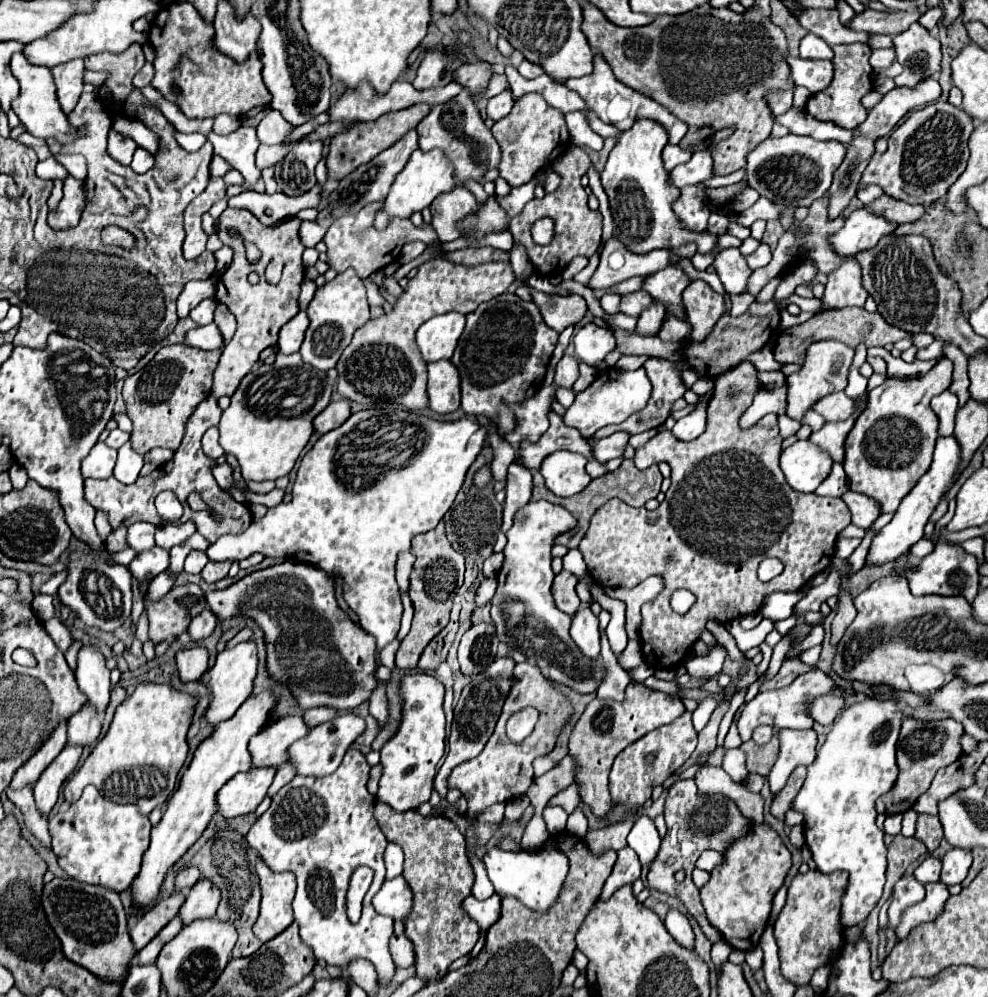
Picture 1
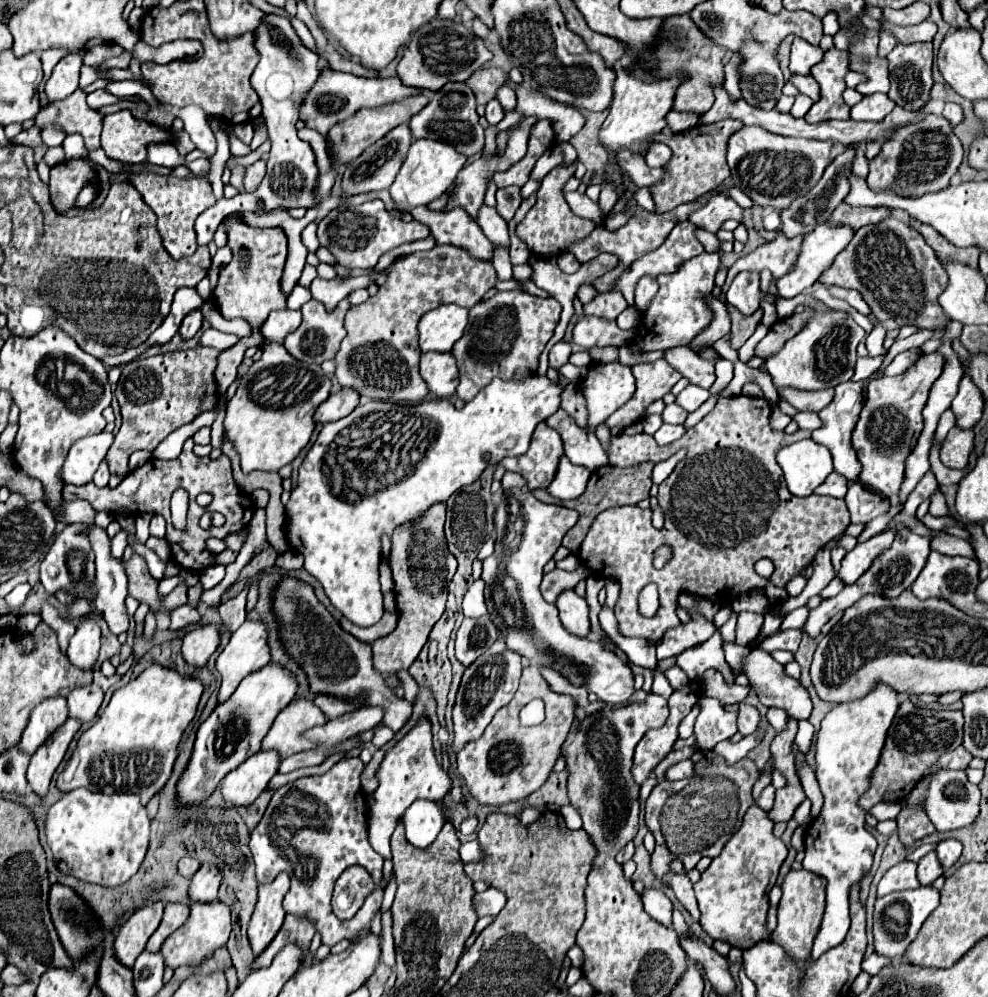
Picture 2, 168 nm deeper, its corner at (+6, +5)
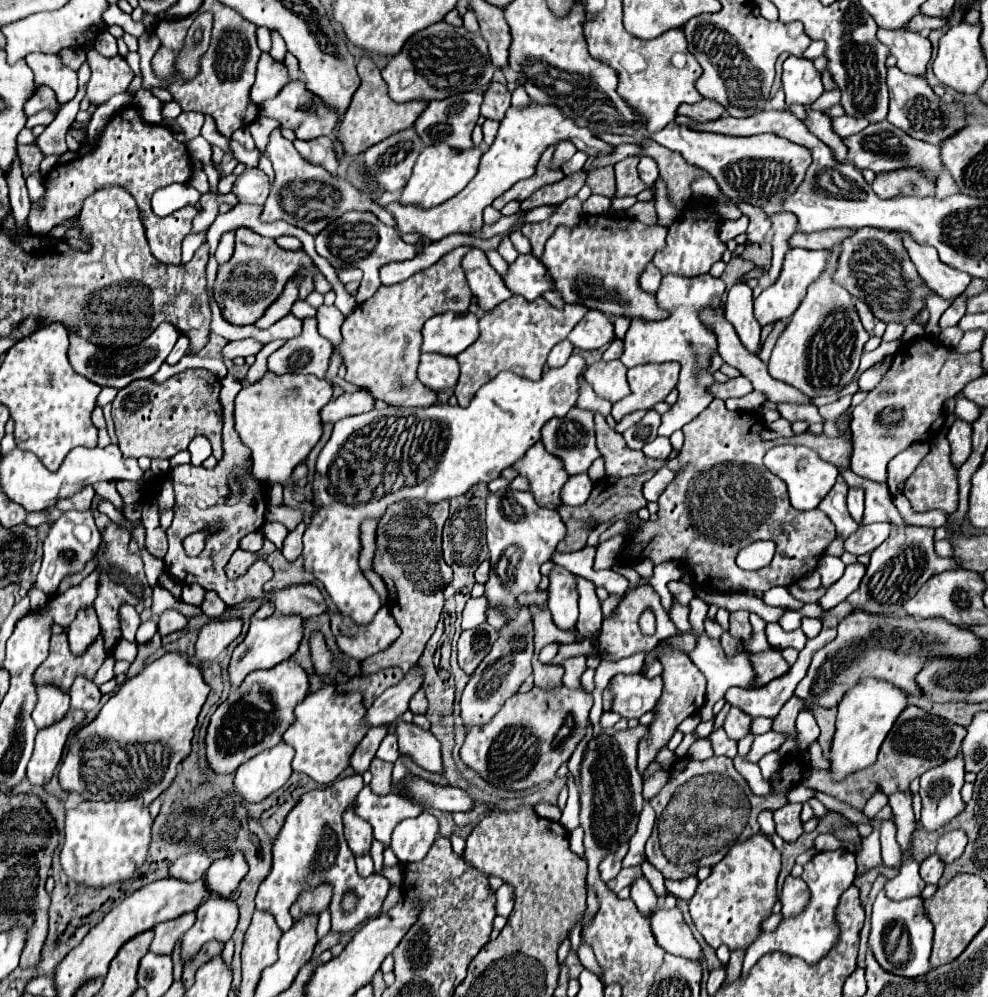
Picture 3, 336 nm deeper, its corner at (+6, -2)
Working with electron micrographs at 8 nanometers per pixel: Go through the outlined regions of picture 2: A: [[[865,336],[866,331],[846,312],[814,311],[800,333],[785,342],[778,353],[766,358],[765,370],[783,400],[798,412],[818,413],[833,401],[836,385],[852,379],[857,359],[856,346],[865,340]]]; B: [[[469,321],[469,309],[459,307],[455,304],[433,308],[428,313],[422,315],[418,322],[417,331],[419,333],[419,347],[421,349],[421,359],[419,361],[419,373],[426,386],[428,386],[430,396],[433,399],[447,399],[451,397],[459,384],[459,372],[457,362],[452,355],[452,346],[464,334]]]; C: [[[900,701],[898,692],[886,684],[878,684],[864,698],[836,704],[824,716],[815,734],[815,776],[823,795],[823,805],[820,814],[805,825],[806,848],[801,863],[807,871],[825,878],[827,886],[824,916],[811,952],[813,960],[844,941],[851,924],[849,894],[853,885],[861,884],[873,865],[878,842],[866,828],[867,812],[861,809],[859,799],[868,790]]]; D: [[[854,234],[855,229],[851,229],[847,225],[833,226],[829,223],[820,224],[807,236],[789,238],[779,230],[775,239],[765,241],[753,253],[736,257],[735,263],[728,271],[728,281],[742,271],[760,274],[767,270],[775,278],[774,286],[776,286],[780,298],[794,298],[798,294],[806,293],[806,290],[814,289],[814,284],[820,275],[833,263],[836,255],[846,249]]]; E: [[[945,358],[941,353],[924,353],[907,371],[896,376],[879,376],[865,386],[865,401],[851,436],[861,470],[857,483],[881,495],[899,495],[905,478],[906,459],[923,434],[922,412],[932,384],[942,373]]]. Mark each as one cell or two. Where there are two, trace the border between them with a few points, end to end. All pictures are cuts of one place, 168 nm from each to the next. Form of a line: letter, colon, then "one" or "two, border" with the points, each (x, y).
A: two, border (833, 388), (802, 390), (786, 387), (781, 393)
B: two, border (421, 352), (436, 351), (450, 352)
C: one
D: two, border (803, 236), (800, 242), (800, 251), (792, 269), (775, 280)
E: one

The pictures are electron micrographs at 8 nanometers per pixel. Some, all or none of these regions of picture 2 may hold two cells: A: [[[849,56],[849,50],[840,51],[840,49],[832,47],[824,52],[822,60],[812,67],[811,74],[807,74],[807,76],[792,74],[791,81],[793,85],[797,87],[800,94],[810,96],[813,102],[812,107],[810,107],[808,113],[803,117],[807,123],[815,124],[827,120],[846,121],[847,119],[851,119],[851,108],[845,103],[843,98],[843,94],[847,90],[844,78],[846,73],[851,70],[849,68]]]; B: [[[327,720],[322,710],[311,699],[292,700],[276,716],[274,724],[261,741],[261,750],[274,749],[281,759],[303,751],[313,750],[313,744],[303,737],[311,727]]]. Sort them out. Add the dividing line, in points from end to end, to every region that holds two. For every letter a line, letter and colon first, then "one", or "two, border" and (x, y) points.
A: two, border (811, 74), (819, 88), (819, 96), (813, 102)
B: one

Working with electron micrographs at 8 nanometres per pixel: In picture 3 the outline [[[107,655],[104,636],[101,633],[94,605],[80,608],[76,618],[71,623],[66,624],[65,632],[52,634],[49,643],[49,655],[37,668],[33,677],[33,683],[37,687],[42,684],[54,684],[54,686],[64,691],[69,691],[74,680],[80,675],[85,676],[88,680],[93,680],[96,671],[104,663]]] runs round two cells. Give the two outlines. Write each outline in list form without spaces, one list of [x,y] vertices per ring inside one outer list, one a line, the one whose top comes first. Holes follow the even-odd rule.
[[[94,605],[80,608],[76,618],[66,624],[65,633],[72,653],[79,655],[85,652],[96,637],[102,634]]]
[[[65,632],[52,634],[49,655],[37,668],[33,683],[37,687],[42,684],[54,684],[64,691],[69,691],[74,680],[80,675],[85,676],[88,680],[93,680],[107,655],[102,634],[96,637],[92,645],[79,655],[70,651]]]

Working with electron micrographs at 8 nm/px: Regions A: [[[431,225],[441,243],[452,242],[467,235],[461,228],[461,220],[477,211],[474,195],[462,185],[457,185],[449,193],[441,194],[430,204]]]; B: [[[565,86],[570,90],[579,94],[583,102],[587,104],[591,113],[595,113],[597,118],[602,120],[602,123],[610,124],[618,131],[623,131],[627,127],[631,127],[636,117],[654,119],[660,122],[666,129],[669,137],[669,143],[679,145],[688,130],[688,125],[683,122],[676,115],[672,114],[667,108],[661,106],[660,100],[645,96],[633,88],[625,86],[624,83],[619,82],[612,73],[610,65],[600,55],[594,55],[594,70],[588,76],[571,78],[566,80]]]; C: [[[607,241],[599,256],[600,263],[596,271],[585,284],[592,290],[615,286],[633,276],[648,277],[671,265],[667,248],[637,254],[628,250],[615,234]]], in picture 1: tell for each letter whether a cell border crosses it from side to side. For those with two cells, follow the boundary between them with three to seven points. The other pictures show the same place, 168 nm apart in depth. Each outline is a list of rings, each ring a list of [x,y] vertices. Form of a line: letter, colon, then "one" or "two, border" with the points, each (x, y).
A: one
B: one
C: one

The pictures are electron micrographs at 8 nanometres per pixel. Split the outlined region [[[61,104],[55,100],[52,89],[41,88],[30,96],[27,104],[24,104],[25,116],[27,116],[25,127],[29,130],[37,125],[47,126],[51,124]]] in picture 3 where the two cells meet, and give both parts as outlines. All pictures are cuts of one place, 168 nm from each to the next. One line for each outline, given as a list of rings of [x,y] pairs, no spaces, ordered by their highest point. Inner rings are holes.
[[[41,88],[39,91],[35,92],[30,96],[27,104],[24,104],[25,116],[32,116],[32,114],[37,114],[40,110],[54,109],[58,111],[61,104],[55,100],[55,95],[52,89]]]
[[[45,108],[45,110],[40,110],[37,114],[27,117],[25,127],[31,130],[37,125],[47,126],[53,122],[56,113],[57,111],[54,109]]]

